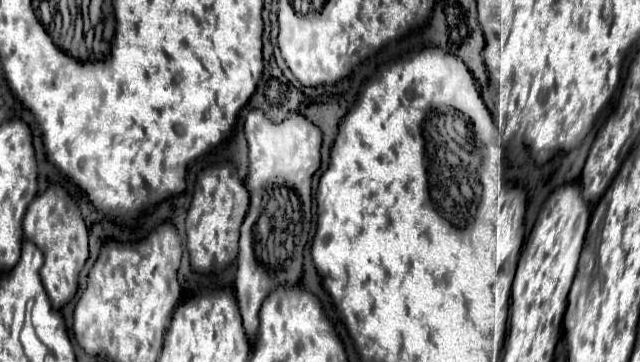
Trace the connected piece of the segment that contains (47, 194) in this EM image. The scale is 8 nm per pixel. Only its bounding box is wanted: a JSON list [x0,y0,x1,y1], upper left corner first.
[24,185,88,309]

